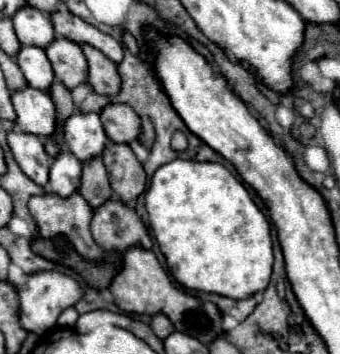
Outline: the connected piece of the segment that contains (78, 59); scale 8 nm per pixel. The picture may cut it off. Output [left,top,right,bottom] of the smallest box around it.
[45,38,89,90]

